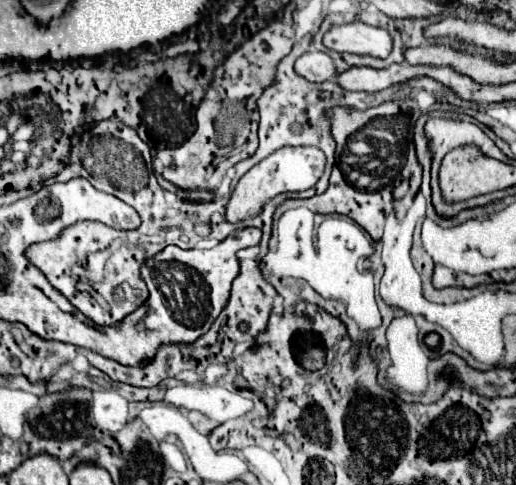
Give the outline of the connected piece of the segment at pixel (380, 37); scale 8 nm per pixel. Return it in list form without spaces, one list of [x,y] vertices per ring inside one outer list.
[[[363,22],[333,26],[323,44],[335,52],[351,52],[359,56],[387,58],[393,50],[393,38],[385,28],[373,28]]]

